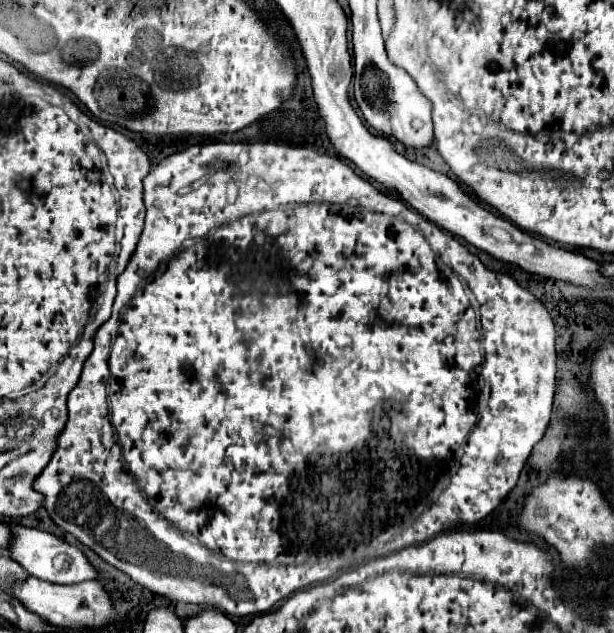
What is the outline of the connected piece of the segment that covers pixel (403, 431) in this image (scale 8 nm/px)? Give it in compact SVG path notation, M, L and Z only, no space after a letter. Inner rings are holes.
M212 142L212 144L196 144L196 146L190 146L190 148L184 148L184 150L180 150L180 152L176 152L176 154L170 154L170 156L168 156L168 158L164 158L164 160L162 160L162 162L160 162L160 164L158 164L158 166L156 166L156 168L154 168L154 170L152 170L152 172L150 172L150 174L148 174L148 176L146 176L146 178L144 178L144 204L146 204L146 220L144 220L144 230L142 230L142 234L140 234L140 240L138 240L138 246L136 246L136 250L134 250L134 254L132 254L132 258L130 258L130 262L128 262L128 266L126 266L126 270L124 270L124 272L122 272L122 274L120 274L120 276L118 276L118 296L116 296L116 298L115 298L115 301L114 301L114 304L113 304L113 308L112 308L112 316L111 316L111 317L110 317L110 320L108 320L108 321L106 321L106 324L102 324L102 326L100 326L100 328L99 328L99 329L98 329L98 334L96 334L96 340L94 340L94 350L92 350L92 354L90 354L90 356L88 356L88 360L86 360L86 362L84 362L84 368L82 368L82 376L80 376L80 380L78 380L78 384L76 384L76 388L74 388L74 390L72 390L72 392L70 392L70 396L68 396L68 422L66 422L66 428L64 428L64 432L62 432L62 434L60 434L60 436L58 436L58 448L56 448L56 452L54 452L54 456L52 456L52 460L50 460L50 462L48 462L48 466L46 466L46 468L44 468L44 470L42 470L42 474L40 474L40 476L38 476L38 478L36 478L36 482L34 482L34 488L36 488L36 490L38 490L38 492L42 492L42 494L44 494L44 496L46 496L46 500L44 500L44 506L46 506L46 510L48 510L48 514L50 514L50 518L52 518L52 520L54 520L54 522L56 522L56 524L58 524L58 526L60 526L60 528L62 528L62 530L64 530L64 532L70 532L70 534L72 534L72 536L76 536L76 538L78 538L78 540L80 540L80 542L82 542L82 544L84 544L84 546L88 546L88 548L92 548L92 550L94 550L94 552L96 552L96 554L98 554L98 556L100 556L100 558L102 558L102 560L106 560L106 562L108 562L108 564L112 564L112 566L116 566L116 568L118 568L118 570L122 570L122 572L124 572L124 574L128 574L128 576L130 576L130 578L132 578L132 580L134 580L134 582L138 582L138 584L142 584L142 586L144 586L144 588L148 588L148 590L152 590L152 592L154 592L154 594L160 594L160 596L164 596L164 598L170 598L170 600L174 600L174 602L188 602L188 604L200 604L200 606L206 606L206 608L214 608L214 610L220 610L220 612L224 612L224 614L228 614L228 616L256 616L256 614L264 614L264 612L268 612L268 610L272 610L272 606L274 606L274 604L278 604L278 602L280 602L280 600L284 600L284 598L288 598L288 596L290 596L290 594L294 594L294 592L298 592L298 590L302 590L302 588L308 588L308 586L312 586L312 584L318 584L318 582L326 582L326 580L328 580L328 578L332 578L332 576L336 576L336 574L340 574L340 570L348 570L348 568L354 568L354 566L358 566L358 564L362 564L362 562L368 562L368 560L372 560L372 558L378 558L378 556L388 556L388 554L392 554L392 552L398 552L398 550L402 550L402 548L408 548L408 546L416 546L416 544L424 544L424 542L426 542L426 540L432 540L432 538L434 538L434 536L438 536L438 534L442 534L442 532L448 532L448 530L454 530L454 528L460 528L460 526L466 526L466 524L474 524L474 522L478 522L478 520L482 520L482 518L486 518L486 516L488 516L488 514L490 514L490 512L492 512L492 510L494 510L494 508L496 508L496 506L498 506L498 504L500 504L500 502L502 502L502 500L504 500L504 498L506 498L506 494L508 494L508 492L510 492L510 490L512 490L512 488L514 488L514 486L516 486L516 482L518 482L518 474L520 474L520 470L522 470L522 466L524 466L524 462L526 462L526 460L528 460L528 456L530 456L530 452L532 452L532 448L534 448L534 444L536 444L536 442L538 442L538 440L540 440L540 438L542 438L542 436L544 436L544 432L546 432L546 428L548 428L548 420L550 420L550 412L552 412L552 398L554 398L554 390L556 390L556 384L554 384L554 382L556 382L556 380L554 380L554 378L556 378L556 348L554 348L554 340L556 340L556 330L554 330L554 322L552 322L552 318L550 318L550 314L548 314L548 310L546 310L546 308L544 308L544 304L542 304L542 302L540 302L540 300L536 300L536 298L534 298L534 296L532 296L532 294L530 294L530 292L528 292L528 290L524 290L524 288L522 288L522 286L518 286L518 282L516 282L516 280L512 280L512 278L510 278L510 276L506 276L506 274L498 274L498 272L492 272L492 270L488 270L488 268L486 268L486 266L484 266L484 264L482 264L482 262L480 262L480 260L478 260L478 258L476 258L476 256L474 256L474 254L470 254L470 252L468 252L468 250L466 250L466 248L464 248L464 246L462 246L462 244L460 244L460 242L456 242L456 238L454 238L454 236L450 236L450 234L446 234L446 230L442 230L442 228L438 228L438 226L436 226L436 224L432 224L432 222L430 222L430 220L424 220L424 216L420 216L420 214L418 214L418 212L416 212L416 210L412 210L412 208L410 208L410 206L406 206L406 204L404 204L404 202L400 202L400 200L399 200L399 199L397 199L397 198L391 198L391 196L390 196L390 195L387 195L387 194L386 194L386 193L383 193L383 192L380 192L380 190L377 190L377 189L376 189L376 188L375 188L375 187L374 187L374 185L373 185L373 184L372 184L372 183L371 183L371 182L368 182L368 180L364 180L364 178L360 178L360 176L358 176L358 175L357 175L357 174L356 174L356 173L355 173L355 172L354 172L354 170L352 170L352 169L351 169L351 168L350 168L350 167L349 167L349 166L348 166L348 165L347 165L347 164L346 164L346 163L345 163L345 162L344 162L344 161L343 161L343 160L341 160L341 159L338 159L338 158L330 158L330 156L326 156L326 154L318 154L318 152L314 152L314 150L310 150L310 148L290 148L290 146L280 146L280 144L272 144L272 142L256 142L256 144L250 144L250 142L228 142L228 144L226 144L226 142ZM190 238L204 238L204 240L196 240L196 242L194 242L194 244L192 244L192 246L186 246L186 248L184 248L184 250L183 250L183 251L181 251L181 252L180 252L180 250L182 250L182 244L184 244L184 240L190 240ZM274 240L280 240L280 244L288 244L288 248L276 248L276 256L272 256L272 260L260 260L260 256L258 256L258 248L272 248L272 244L274 244ZM256 256L258 256L258 264L244 264L244 260L256 260ZM454 270L456 270L456 272L458 272L458 270L462 270L462 278L460 278L460 276L458 276L458 274L456 274L456 272L454 272ZM462 282L466 282L466 284L468 284L468 288L470 288L470 290L472 290L472 292L474 292L474 296L476 296L476 300L478 300L478 304L480 304L480 310L482 310L482 316L480 316L480 318L482 318L482 320L480 320L480 322L482 322L482 330L484 330L484 336L482 336L482 352L484 352L484 356L482 356L482 358L480 358L480 332L478 332L478 330L476 330L476 314L474 314L474 310L472 310L472 306L470 306L470 298L468 298L468 294L466 294L466 290L464 290L464 284L462 284ZM486 382L488 382L488 384L490 384L490 390L492 390L492 392L490 392L490 400L488 400L488 408L484 408L484 410L482 410L482 412L478 412L478 396L480 396L480 392L482 392L482 388L484 388L484 384L486 384ZM107 384L108 384L108 400L110 400L110 414L112 414L112 424L110 424L110 420L108 420L108 419L109 419L109 406L108 406L108 400L107 400L107 392L106 392L106 388L107 388ZM294 494L298 494L298 496L300 496L300 498L298 498L298 502L296 502L296 498L294 498Z

